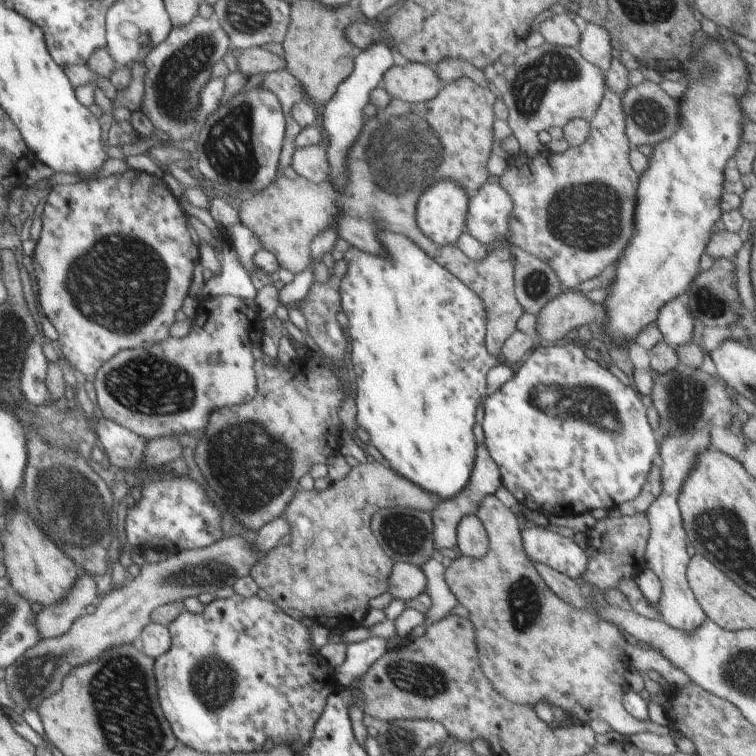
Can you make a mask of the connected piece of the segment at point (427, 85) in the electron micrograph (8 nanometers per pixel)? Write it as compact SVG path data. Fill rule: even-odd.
M399 61L383 75L383 88L391 100L425 103L439 94L439 77L424 63Z

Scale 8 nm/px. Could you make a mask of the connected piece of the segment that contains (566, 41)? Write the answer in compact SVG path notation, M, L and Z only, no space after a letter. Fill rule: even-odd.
M554 14L551 18L543 19L537 31L551 44L578 48L580 33L568 14Z

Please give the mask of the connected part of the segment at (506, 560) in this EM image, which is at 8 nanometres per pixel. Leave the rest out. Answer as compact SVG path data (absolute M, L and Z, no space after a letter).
M489 493L478 502L475 513L485 529L486 537L488 538L488 549L480 559L463 556L451 559L449 566L444 568L443 578L447 588L457 599L457 602L469 612L469 620L471 621L471 624L474 625L474 636L477 637L478 661L486 680L494 686L494 689L502 697L509 700L509 702L533 707L536 702L539 702L539 700L547 700L548 705L551 706L552 710L557 708L561 709L577 723L590 723L591 720L595 720L596 718L604 720L610 725L613 731L619 734L619 736L623 734L628 736L630 734L647 732L669 735L667 734L667 728L661 726L656 727L652 726L651 723L640 722L640 720L632 717L626 709L621 708L621 692L627 690L627 684L625 684L623 672L625 672L625 666L629 666L629 664L627 664L629 660L623 656L623 642L625 642L625 640L623 640L623 636L621 636L621 631L618 628L615 628L610 622L603 621L594 612L593 606L591 609L575 609L573 605L561 600L561 598L555 596L554 592L550 591L550 587L540 579L534 565L531 564L526 557L522 548L522 528L520 526L520 517L512 508L505 507L505 505L503 505L493 493Z

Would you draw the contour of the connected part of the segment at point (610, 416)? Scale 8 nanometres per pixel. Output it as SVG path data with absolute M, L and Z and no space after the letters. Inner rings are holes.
M539 343L531 350L531 355L511 377L504 382L499 390L487 396L483 401L483 418L481 420L484 447L488 450L490 459L497 465L500 474L500 484L504 486L517 504L529 511L541 513L544 517L549 515L567 516L590 512L595 508L610 510L617 508L622 502L627 502L639 494L641 485L645 480L651 460L657 456L657 444L647 418L645 418L645 407L639 402L637 394L629 390L609 372L605 370L602 360L587 357L581 349L581 345L575 343L542 344Z

